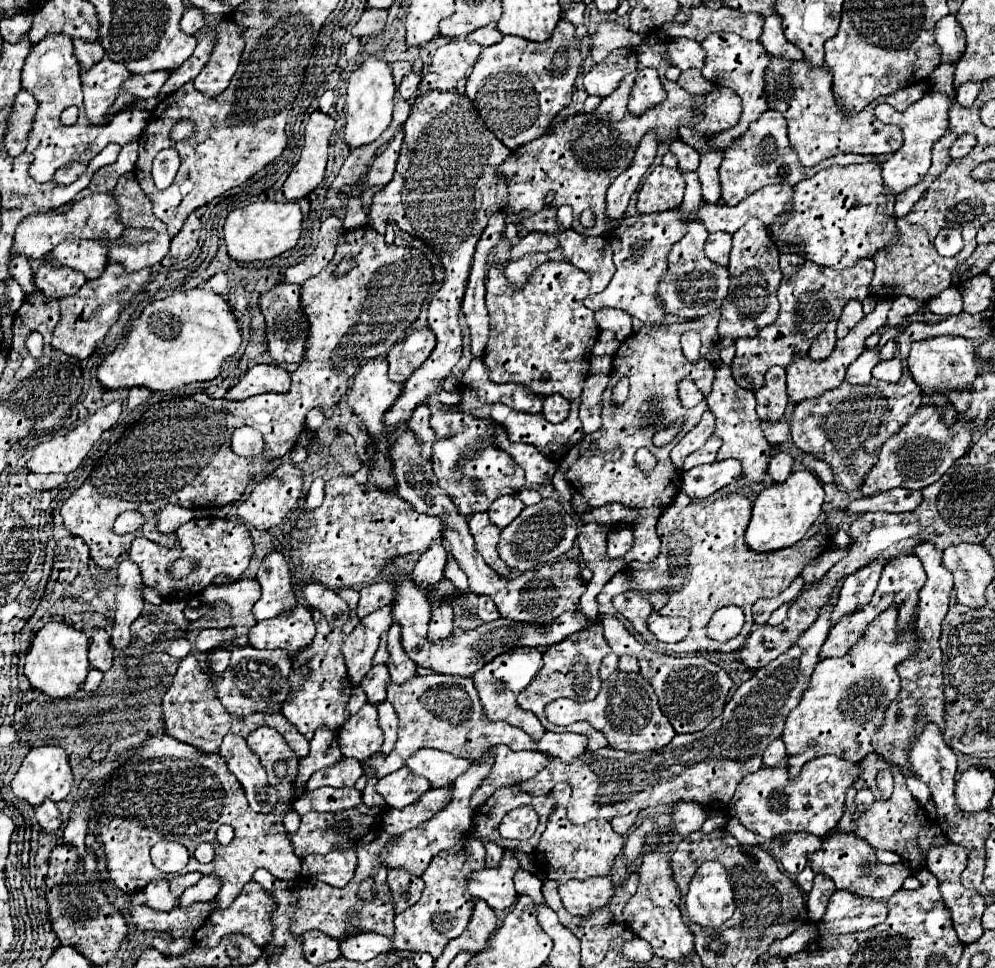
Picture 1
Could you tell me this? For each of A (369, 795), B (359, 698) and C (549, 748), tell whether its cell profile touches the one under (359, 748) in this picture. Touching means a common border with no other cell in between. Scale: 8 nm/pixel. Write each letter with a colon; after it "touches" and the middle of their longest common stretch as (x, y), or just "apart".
A: apart
B: touches (359, 709)
C: touches (370, 756)

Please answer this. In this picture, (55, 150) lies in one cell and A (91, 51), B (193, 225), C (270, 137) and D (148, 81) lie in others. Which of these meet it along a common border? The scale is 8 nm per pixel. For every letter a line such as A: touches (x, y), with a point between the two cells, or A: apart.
A: touches (75, 57)
B: apart
C: touches (146, 125)
D: touches (118, 112)

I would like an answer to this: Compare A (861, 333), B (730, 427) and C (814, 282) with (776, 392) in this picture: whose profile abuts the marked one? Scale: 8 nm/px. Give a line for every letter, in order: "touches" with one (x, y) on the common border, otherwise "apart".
A: touches (785, 382)
B: touches (755, 407)
C: touches (766, 372)

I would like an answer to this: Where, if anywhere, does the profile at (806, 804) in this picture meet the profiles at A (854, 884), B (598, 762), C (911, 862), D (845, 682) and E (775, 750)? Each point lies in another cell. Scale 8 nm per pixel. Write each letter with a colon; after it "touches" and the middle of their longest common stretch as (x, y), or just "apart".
A: touches (828, 833)
B: touches (738, 784)
C: touches (845, 794)
D: touches (813, 759)
E: touches (773, 766)

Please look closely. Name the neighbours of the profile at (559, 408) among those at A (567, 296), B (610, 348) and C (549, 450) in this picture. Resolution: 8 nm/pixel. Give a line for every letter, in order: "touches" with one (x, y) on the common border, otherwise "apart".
A: touches (558, 393)
B: apart
C: touches (559, 421)

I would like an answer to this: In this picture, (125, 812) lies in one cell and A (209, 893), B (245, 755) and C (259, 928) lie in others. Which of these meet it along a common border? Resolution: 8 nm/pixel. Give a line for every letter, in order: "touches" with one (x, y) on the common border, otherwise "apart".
A: touches (219, 883)
B: touches (244, 789)
C: touches (235, 897)

